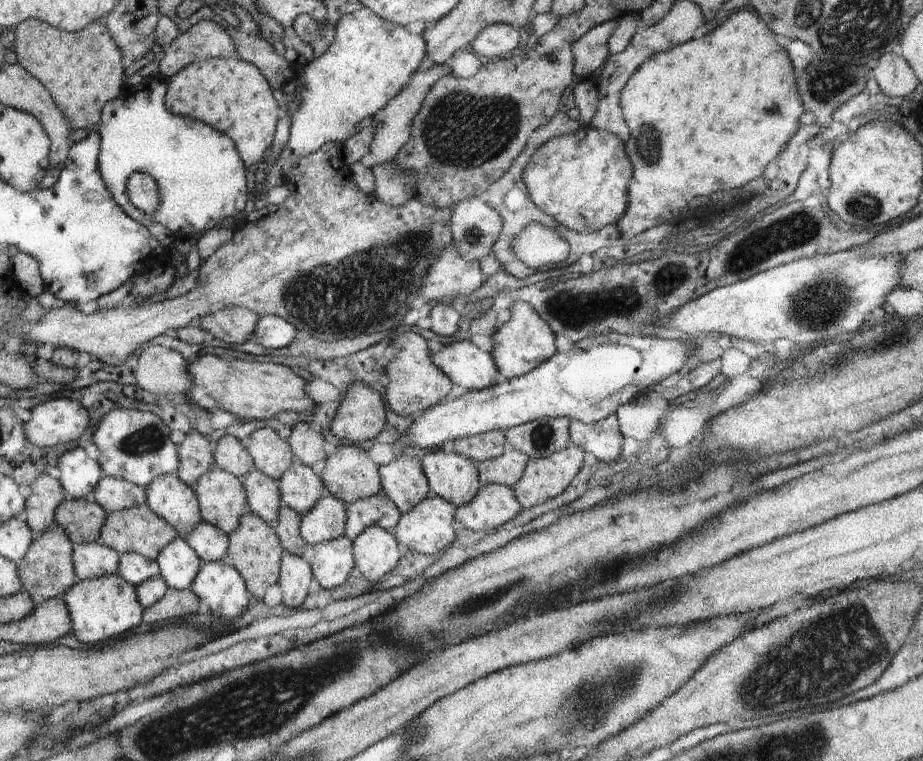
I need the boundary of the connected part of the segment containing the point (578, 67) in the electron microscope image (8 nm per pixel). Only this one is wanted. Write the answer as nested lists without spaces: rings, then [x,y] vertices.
[[[610,20],[592,28],[571,45],[573,74],[581,80],[589,79],[595,70],[607,62],[610,56],[607,43],[616,29],[617,20]]]

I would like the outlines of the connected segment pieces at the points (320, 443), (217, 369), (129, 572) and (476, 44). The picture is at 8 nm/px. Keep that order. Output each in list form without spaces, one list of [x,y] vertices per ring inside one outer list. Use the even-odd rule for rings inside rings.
[[[294,421],[292,430],[287,442],[296,460],[309,467],[326,460],[325,438],[313,425]]]
[[[216,355],[197,357],[188,364],[188,376],[192,376],[192,388],[184,396],[202,410],[226,410],[240,420],[266,420],[277,414],[314,414],[316,402],[306,396],[306,380],[290,367],[275,363],[224,360]]]
[[[128,552],[120,555],[120,566],[118,575],[126,579],[128,584],[137,587],[142,582],[156,578],[159,576],[160,569],[158,563],[142,554],[136,552]]]
[[[498,22],[486,26],[472,42],[472,48],[477,56],[486,58],[510,57],[510,52],[515,52],[518,47],[520,35],[510,24]]]

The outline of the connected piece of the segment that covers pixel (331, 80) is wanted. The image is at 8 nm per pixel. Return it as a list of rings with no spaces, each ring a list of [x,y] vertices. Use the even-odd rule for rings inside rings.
[[[364,6],[350,14],[344,14],[337,22],[334,42],[328,46],[328,50],[320,58],[312,59],[299,69],[297,94],[300,97],[300,105],[292,116],[290,138],[285,150],[280,152],[278,160],[265,162],[260,170],[264,176],[265,192],[284,184],[284,178],[288,178],[288,174],[290,174],[292,166],[298,162],[298,158],[316,152],[326,143],[343,143],[348,140],[352,130],[362,120],[372,118],[378,110],[382,110],[388,104],[389,100],[400,94],[410,84],[410,78],[425,56],[426,40],[422,38],[422,33],[412,34],[402,24],[384,20]]]

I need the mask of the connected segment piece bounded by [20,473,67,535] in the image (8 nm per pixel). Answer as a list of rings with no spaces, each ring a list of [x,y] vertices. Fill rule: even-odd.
[[[48,473],[40,474],[29,487],[31,493],[20,518],[38,535],[54,524],[56,508],[67,495],[60,481]]]

